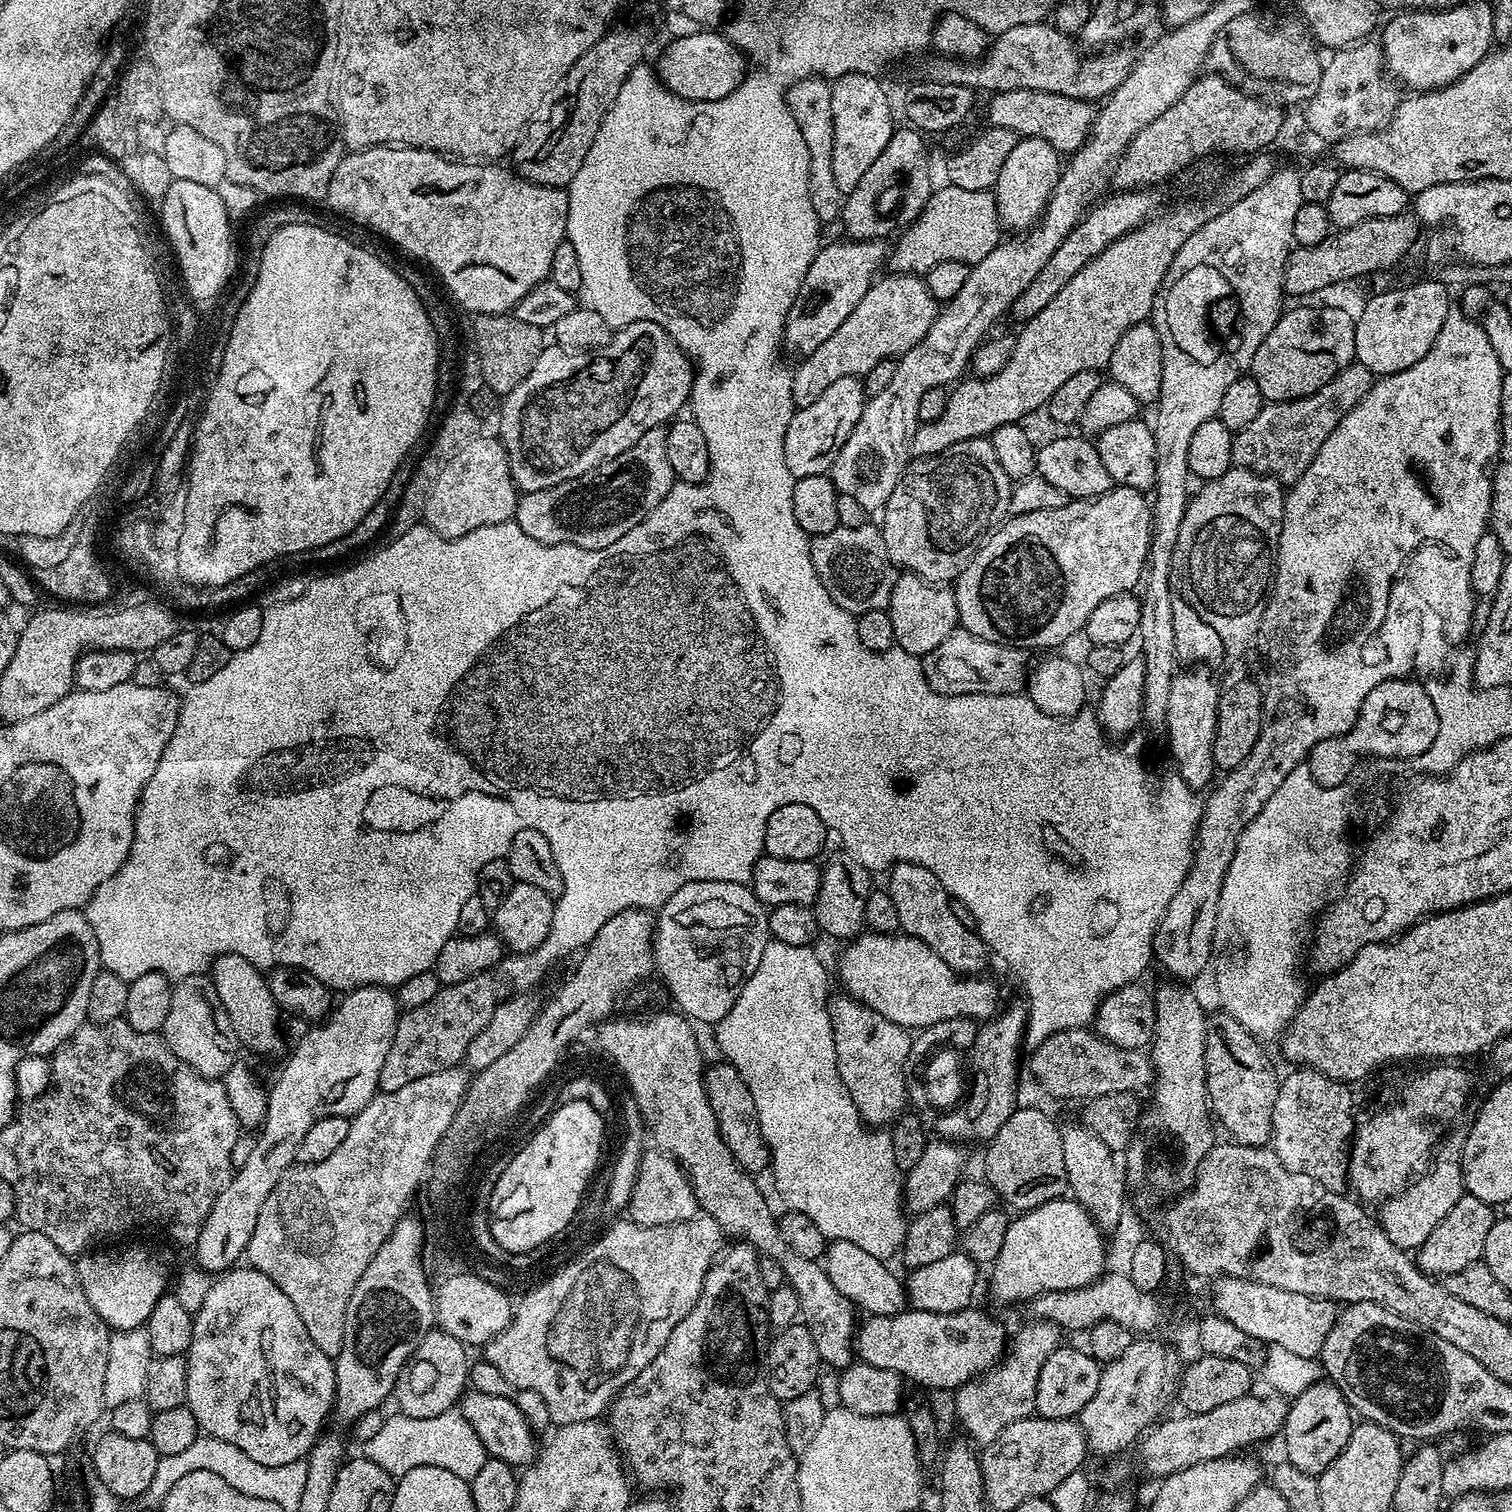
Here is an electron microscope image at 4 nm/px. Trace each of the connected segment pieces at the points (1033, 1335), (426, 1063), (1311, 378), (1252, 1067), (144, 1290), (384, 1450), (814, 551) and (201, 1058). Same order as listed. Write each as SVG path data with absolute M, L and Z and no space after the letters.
M1047 1320L1028 1322L1013 1340L1011 1337L1006 1355L995 1368L955 1389L956 1416L964 1427L963 1435L969 1441L980 1446L990 1445L996 1441L998 1434L1002 1434L1002 1430L1006 1430L1006 1426L1027 1420L1035 1413L1038 1378L1052 1351L1061 1347L1060 1336L1062 1337L1061 1329L1049 1324Z
M481 974L471 976L457 984L445 984L441 987L438 994L434 994L434 998L430 998L430 1002L426 1002L426 1006L418 1006L414 1010L404 1012L396 1021L396 1029L394 1030L394 1042L390 1042L390 1050L386 1054L386 1062L382 1062L382 1074L378 1074L378 1082L380 1083L380 1092L393 1092L394 1090L402 1090L402 1086L414 1082L414 1078L426 1078L426 1074L434 1074L438 1070L446 1070L447 1068L455 1068L464 1059L466 1046L470 1046L470 1042L474 1042L474 1038L482 1030L482 1026L486 1026L486 1022L490 1022L490 1018L494 1014L498 1003L498 993L496 991L496 981L491 975Z
M1292 308L1283 313L1280 321L1266 334L1250 361L1250 375L1258 382L1265 401L1296 400L1299 396L1309 396L1326 382L1330 382L1342 369L1356 360L1356 322L1353 313L1344 308Z
M1220 1010L1205 1019L1206 1024L1206 1086L1211 1111L1233 1136L1237 1145L1258 1148L1272 1138L1274 1098L1278 1098L1281 1077L1268 1057L1263 1043L1237 1022L1227 1011Z
M124 1248L120 1253L96 1251L100 1250L89 1251L87 1254L81 1255L79 1259L75 1261L76 1273L78 1274L78 1278L82 1282L82 1290L86 1290L86 1298L90 1298L90 1306L94 1306L94 1310L98 1310L98 1314L101 1316L101 1318L108 1323L109 1329L125 1332L126 1330L130 1330L131 1328L138 1328L147 1325L148 1319L150 1318L150 1310L154 1310L154 1302L158 1302L158 1298L165 1296L167 1288L164 1287L166 1287L167 1284L169 1287L170 1276L168 1280L167 1266L164 1265L163 1262L160 1261L154 1253L147 1252L147 1250L144 1248Z
M449 1410L438 1414L436 1417L414 1418L403 1414L395 1414L383 1421L380 1427L371 1433L372 1436L368 1440L367 1459L375 1462L378 1466L382 1466L382 1470L386 1470L394 1478L399 1478L407 1474L410 1470L414 1470L418 1466L438 1466L450 1470L454 1474L458 1474L458 1478L471 1481L474 1474L478 1474L478 1470L482 1470L486 1459L486 1453L482 1442L478 1438L478 1434L474 1434L474 1430L466 1418L462 1418L459 1411Z
M869 522L857 528L839 527L830 530L830 534L814 536L810 540L810 558L814 562L814 570L822 586L826 586L826 594L830 594L830 598L838 606L842 606L842 610L852 613L855 617L862 615L866 610L887 609L892 593L894 565L886 550L883 531L877 525L875 528L874 524Z
M211 975L186 976L173 983L170 1011L166 1013L162 1035L168 1049L203 1076L223 1078L230 1066L237 1063L238 1041L234 1026L230 1026L230 1018L222 1006L222 998L218 998L218 990L214 990Z

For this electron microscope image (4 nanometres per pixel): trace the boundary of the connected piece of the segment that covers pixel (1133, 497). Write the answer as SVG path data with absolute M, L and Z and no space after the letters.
M1114 486L1106 494L1095 498L1072 498L1066 506L1061 508L1051 508L1050 510L1034 510L1030 514L1022 514L1021 516L1012 516L1011 518L1005 519L1004 523L988 537L987 540L981 544L979 550L974 554L974 558L970 558L970 562L962 570L962 574L956 577L954 581L954 591L956 593L956 619L959 627L965 628L970 634L974 634L978 638L982 638L986 642L994 642L995 644L1010 644L1014 648L1021 650L1033 650L1032 648L1050 648L1046 650L1056 650L1059 644L1064 644L1072 635L1077 631L1078 633L1083 629L1084 623L1090 618L1090 614L1094 614L1096 609L1102 602L1106 602L1106 598L1114 598L1115 596L1122 596L1133 591L1132 587L1141 583L1142 577L1146 572L1146 565L1148 563L1148 549L1152 547L1152 509L1149 501L1144 501L1145 493L1139 488L1125 488L1123 486Z

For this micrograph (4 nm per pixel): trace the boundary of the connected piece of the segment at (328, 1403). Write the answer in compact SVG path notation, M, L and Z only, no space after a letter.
M233 1266L212 1280L210 1290L206 1294L206 1302L202 1302L202 1306L194 1314L192 1341L186 1353L186 1407L192 1411L198 1426L207 1435L222 1438L222 1442L234 1442L238 1450L242 1450L242 1454L250 1454L254 1462L262 1462L266 1466L282 1466L291 1460L301 1459L325 1431L324 1423L333 1415L336 1402L336 1365L333 1357L322 1354L322 1350L318 1350L318 1346L310 1342L306 1326L302 1326L302 1318L298 1318L298 1310L294 1310L294 1302L290 1302L290 1298L286 1298L286 1294L282 1294L282 1290L278 1290L278 1286L274 1286L274 1282L270 1282L270 1278L266 1278L266 1274L262 1274L257 1268L240 1267Z

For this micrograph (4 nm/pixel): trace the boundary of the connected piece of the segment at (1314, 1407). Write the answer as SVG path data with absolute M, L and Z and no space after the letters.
M1331 1382L1314 1383L1288 1405L1288 1416L1282 1429L1283 1455L1294 1466L1298 1466L1298 1470L1319 1477L1332 1465L1334 1458L1338 1458L1353 1427L1354 1413L1339 1388Z

